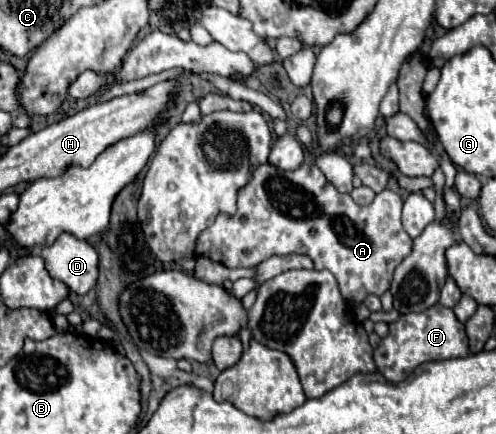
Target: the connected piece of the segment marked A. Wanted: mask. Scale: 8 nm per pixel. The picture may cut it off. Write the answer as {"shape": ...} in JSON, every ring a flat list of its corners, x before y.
{"shape":[[262,163,252,169,248,183,238,189,236,213,220,213,216,221,206,231,202,231,202,235,198,235,194,253,196,257,208,257,226,267,256,267,272,255,302,253,314,261,316,269,328,269,336,277,340,293,346,301,362,303,370,293,382,295,388,291,394,269,412,251,412,239,406,235,400,223,400,211,402,199,390,189,380,191,370,205,360,207,352,201,350,195,340,193,338,199,336,187,316,165,300,165,294,171,280,171,270,163]]}

